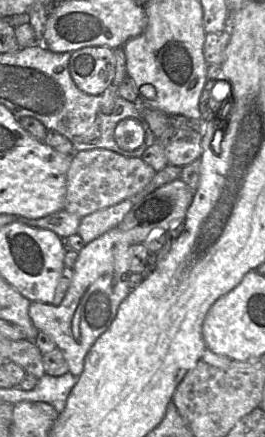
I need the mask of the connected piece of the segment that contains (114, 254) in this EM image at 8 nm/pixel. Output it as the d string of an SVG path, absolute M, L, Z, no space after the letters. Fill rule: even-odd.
M116 227L86 244L72 269L73 277L59 306L31 302L28 314L33 326L50 336L63 353L69 372L79 378L87 353L112 324L118 308L129 294L129 248L123 231Z

